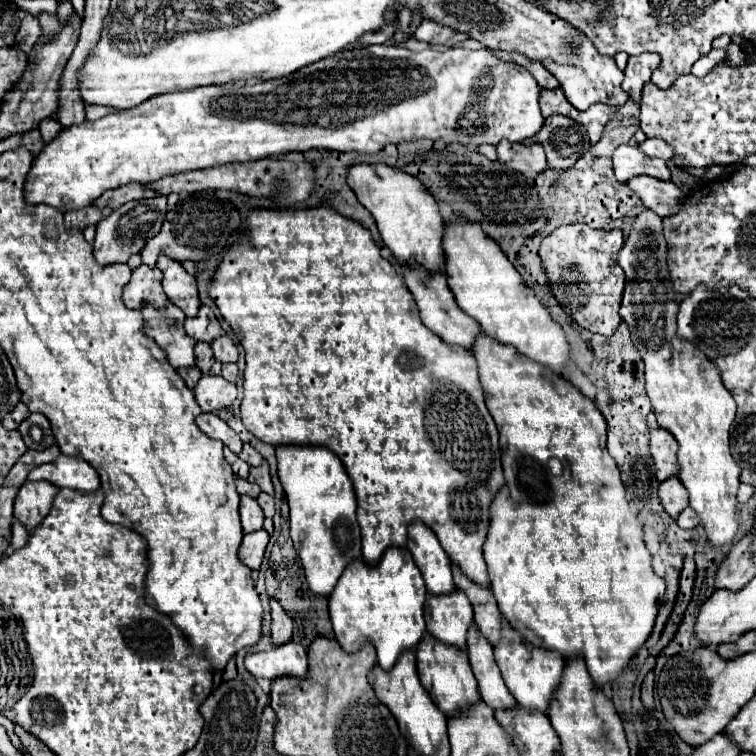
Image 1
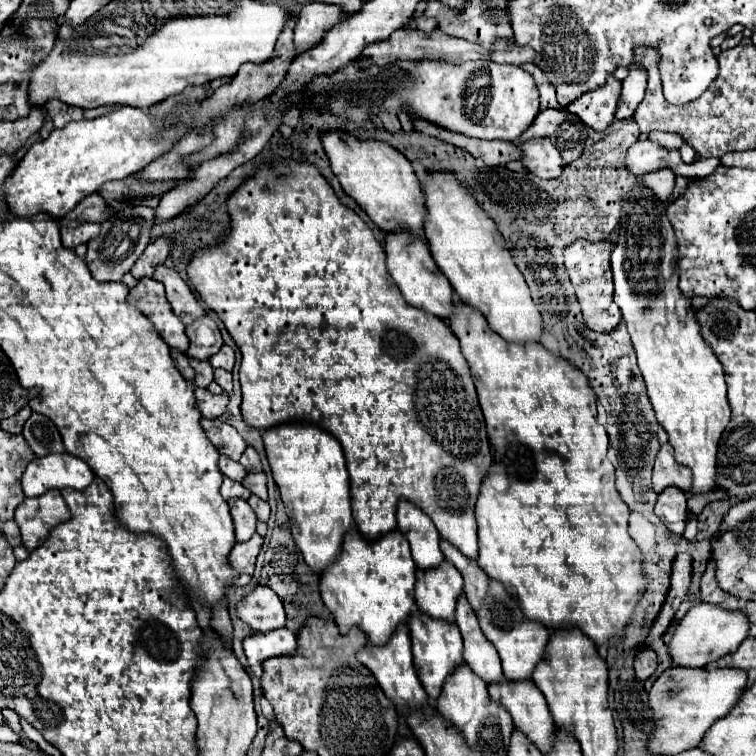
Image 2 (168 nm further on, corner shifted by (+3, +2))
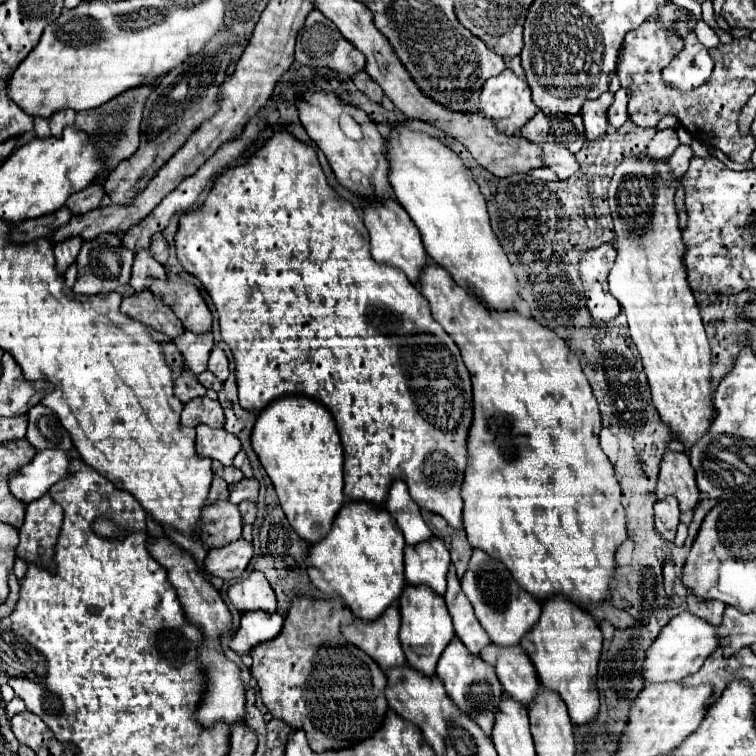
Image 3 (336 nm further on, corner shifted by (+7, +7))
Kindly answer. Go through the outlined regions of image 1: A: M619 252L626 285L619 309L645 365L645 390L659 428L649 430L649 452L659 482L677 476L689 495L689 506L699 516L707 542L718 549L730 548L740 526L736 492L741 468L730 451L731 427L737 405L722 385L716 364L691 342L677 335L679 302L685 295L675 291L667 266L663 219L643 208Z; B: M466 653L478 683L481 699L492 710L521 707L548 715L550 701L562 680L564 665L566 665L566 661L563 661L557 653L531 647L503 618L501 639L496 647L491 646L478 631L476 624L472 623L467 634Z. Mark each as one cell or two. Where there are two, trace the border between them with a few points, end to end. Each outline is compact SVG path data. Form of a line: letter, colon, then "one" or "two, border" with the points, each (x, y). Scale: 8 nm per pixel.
A: two, border (660, 427), (668, 431), (677, 442), (677, 475)
B: two, border (494, 647), (493, 655), (495, 662), (509, 693), (518, 706)

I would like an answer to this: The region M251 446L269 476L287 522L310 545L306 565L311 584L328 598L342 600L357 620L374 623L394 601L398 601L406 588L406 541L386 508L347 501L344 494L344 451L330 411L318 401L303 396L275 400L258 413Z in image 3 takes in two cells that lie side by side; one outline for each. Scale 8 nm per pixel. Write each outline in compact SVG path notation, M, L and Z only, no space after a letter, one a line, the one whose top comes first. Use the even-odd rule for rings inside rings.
M289 396L273 401L261 413L251 434L251 446L269 476L285 512L287 522L308 545L318 544L331 532L333 521L347 502L344 494L344 451L337 431L337 424L330 411L318 401L303 396Z
M347 501L337 513L328 536L310 546L307 574L319 592L342 600L354 618L374 623L406 588L405 550L403 533L386 508Z

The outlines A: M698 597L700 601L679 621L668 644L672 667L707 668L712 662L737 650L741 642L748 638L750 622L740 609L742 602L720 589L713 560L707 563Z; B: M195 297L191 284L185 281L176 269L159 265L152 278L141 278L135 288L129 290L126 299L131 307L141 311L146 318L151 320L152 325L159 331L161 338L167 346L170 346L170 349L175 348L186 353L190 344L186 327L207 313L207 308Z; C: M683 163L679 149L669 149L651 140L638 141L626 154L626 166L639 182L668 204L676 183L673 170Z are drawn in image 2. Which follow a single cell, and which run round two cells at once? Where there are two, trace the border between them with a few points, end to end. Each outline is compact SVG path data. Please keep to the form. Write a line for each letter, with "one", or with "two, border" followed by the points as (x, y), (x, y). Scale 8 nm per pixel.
A: two, border (700, 601), (720, 605), (729, 610), (739, 609)
B: two, border (152, 278), (156, 279), (164, 287), (166, 300), (172, 311), (187, 325)
C: two, border (673, 169), (663, 168), (651, 171), (644, 173), (639, 178)

